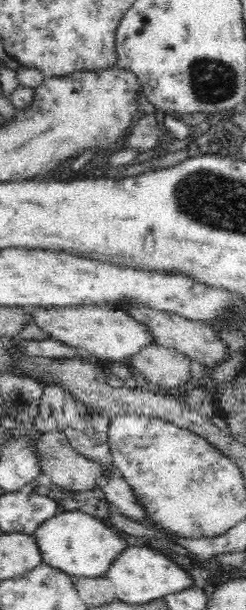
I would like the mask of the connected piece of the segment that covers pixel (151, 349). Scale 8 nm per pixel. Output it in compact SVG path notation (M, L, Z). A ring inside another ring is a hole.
M152 343L140 353L126 360L126 365L136 369L159 389L170 390L192 381L192 361L180 351Z

